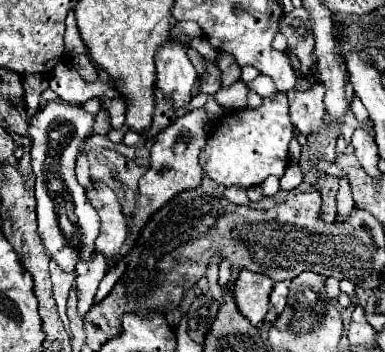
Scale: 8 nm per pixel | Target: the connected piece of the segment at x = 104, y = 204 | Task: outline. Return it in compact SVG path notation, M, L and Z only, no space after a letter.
M92 182L92 188L86 190L88 202L96 208L100 216L100 236L96 240L96 252L112 258L126 240L126 216L122 214L120 202L112 188L104 182Z

